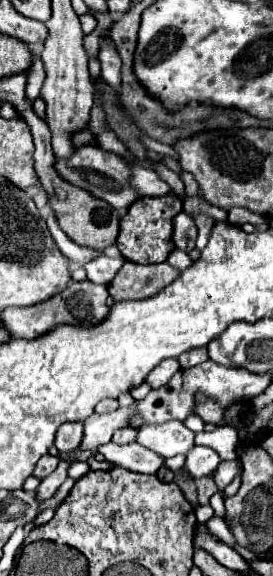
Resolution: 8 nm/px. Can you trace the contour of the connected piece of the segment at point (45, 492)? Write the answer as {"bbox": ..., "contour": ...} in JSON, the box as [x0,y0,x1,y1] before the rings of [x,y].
{"bbox":[34,462,72,500],"contour":[[[60,462],[58,464],[58,468],[50,474],[50,476],[46,476],[42,482],[40,482],[40,486],[36,488],[36,492],[34,492],[34,496],[38,496],[40,500],[48,500],[48,498],[52,498],[54,496],[54,492],[64,484],[64,480],[68,478],[66,476],[66,470],[68,470],[68,466],[70,466],[72,462]]]}

